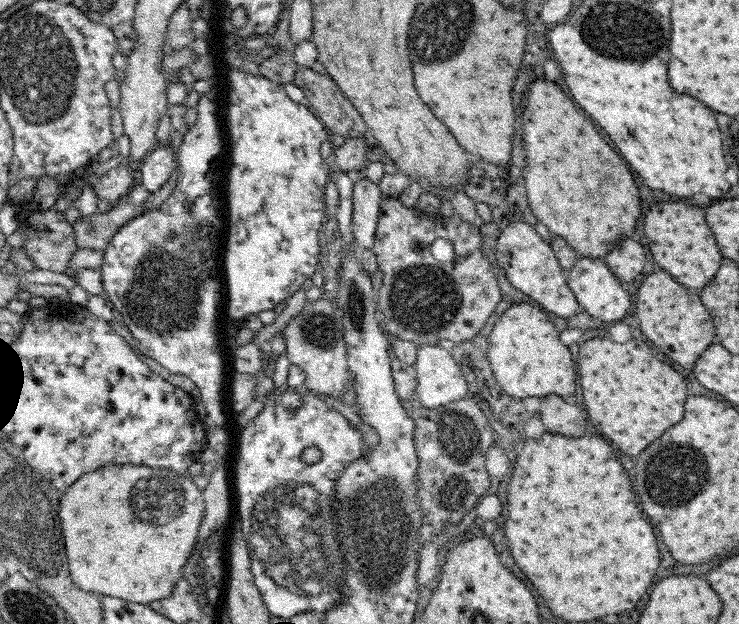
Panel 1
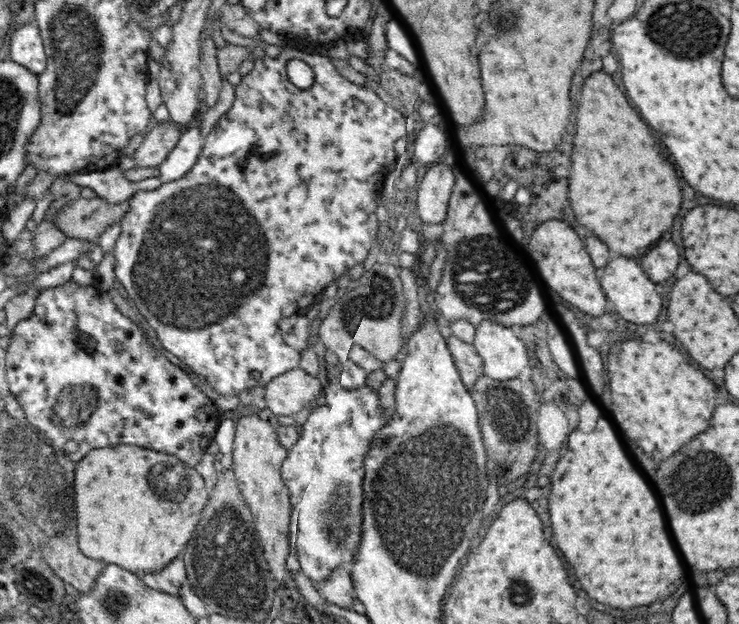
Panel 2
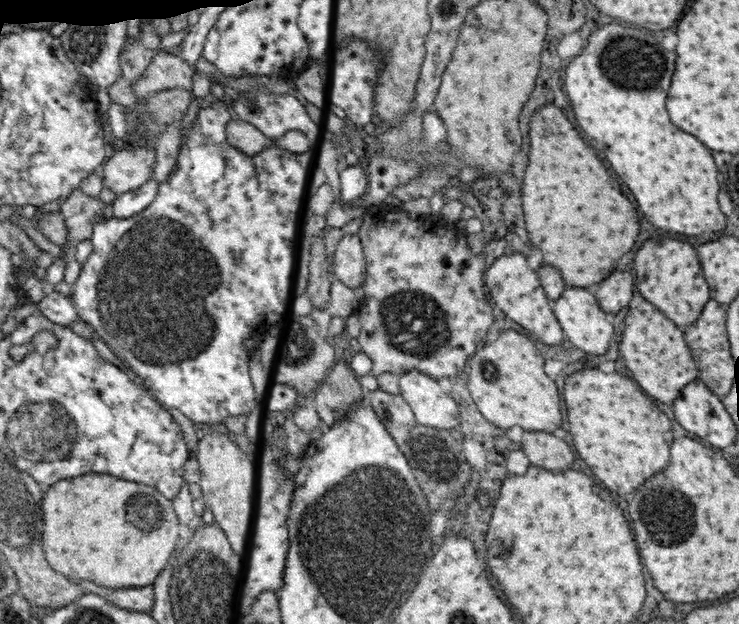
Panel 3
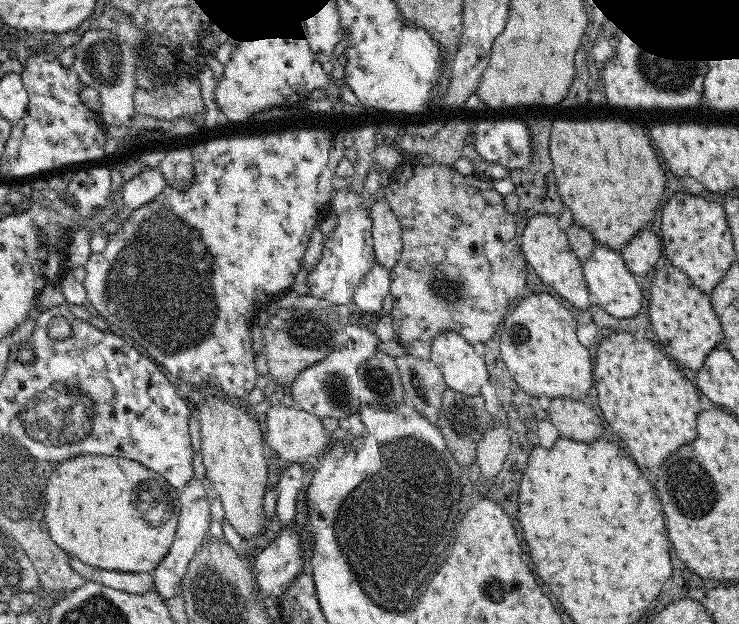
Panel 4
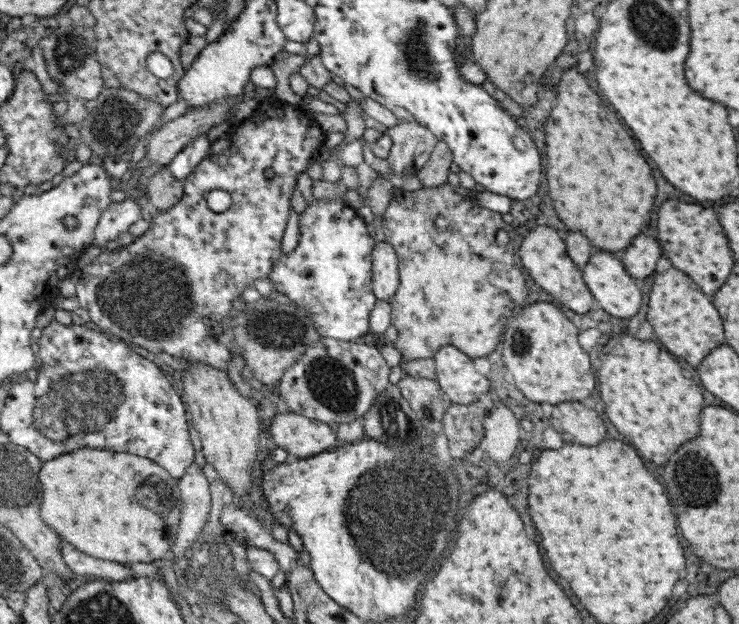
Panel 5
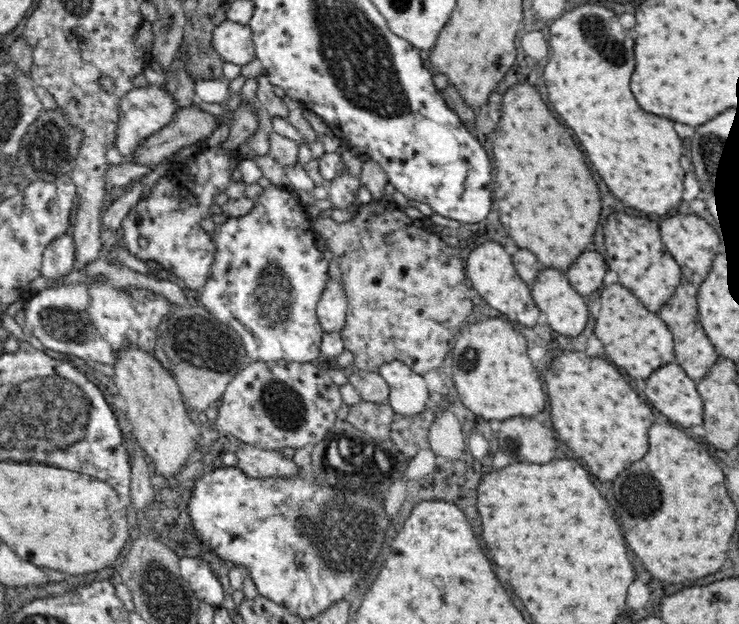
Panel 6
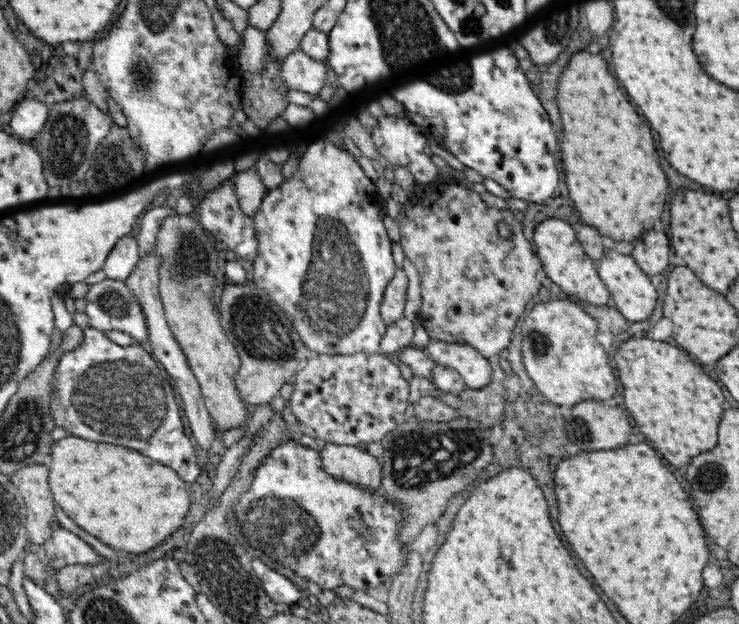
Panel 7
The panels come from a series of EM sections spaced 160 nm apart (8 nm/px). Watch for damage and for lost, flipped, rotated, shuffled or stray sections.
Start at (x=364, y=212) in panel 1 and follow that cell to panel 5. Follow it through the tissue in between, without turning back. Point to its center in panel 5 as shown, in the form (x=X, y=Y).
(x=385, y=283)

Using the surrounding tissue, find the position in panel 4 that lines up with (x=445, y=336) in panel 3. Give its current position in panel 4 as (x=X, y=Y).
(x=475, y=298)

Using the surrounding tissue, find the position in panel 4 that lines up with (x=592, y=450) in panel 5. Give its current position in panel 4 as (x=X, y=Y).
(x=588, y=450)

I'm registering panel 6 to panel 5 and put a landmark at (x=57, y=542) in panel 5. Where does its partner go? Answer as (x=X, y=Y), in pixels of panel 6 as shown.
(x=4, y=562)

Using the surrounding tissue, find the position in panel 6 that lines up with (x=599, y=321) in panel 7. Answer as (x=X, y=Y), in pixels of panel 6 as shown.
(x=531, y=338)

